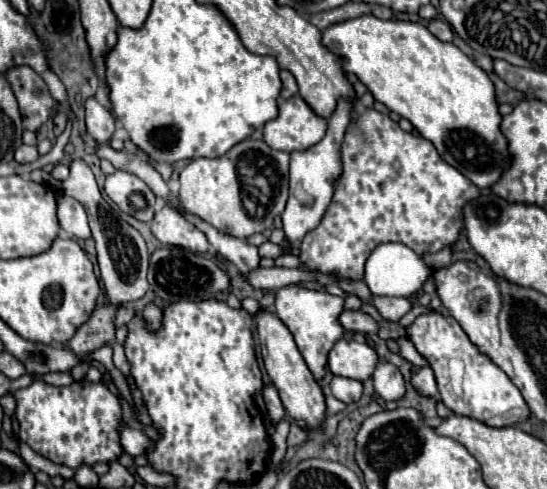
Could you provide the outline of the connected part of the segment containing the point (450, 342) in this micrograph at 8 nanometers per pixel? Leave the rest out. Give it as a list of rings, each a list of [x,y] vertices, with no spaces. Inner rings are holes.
[[[431,310],[427,314],[417,316],[415,322],[405,330],[417,352],[429,362],[435,374],[439,400],[453,414],[475,418],[487,426],[497,426],[497,428],[517,424],[529,416],[529,408],[519,388],[489,356],[485,356],[469,340],[469,336],[463,332],[463,328],[453,316],[443,314],[439,310]]]

